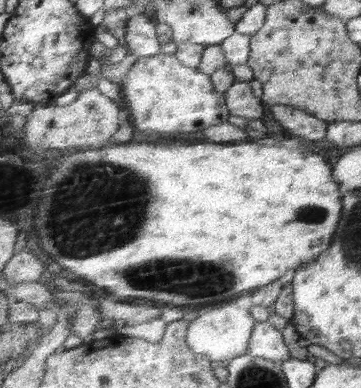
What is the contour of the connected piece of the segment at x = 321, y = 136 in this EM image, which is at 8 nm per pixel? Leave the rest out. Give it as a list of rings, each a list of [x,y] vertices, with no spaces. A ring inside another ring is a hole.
[[[292,105],[271,107],[274,117],[290,132],[311,141],[327,141],[330,123]]]

